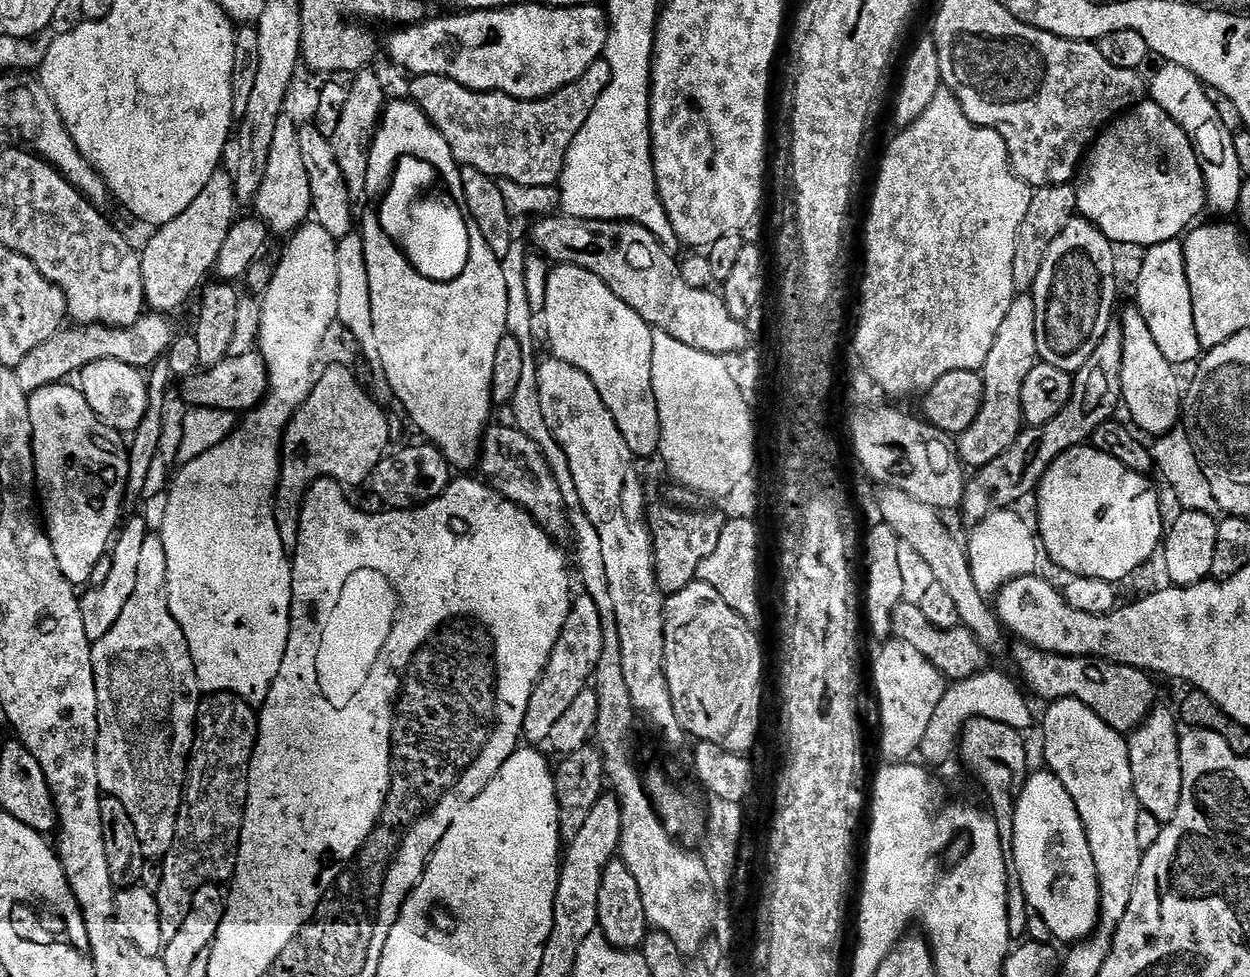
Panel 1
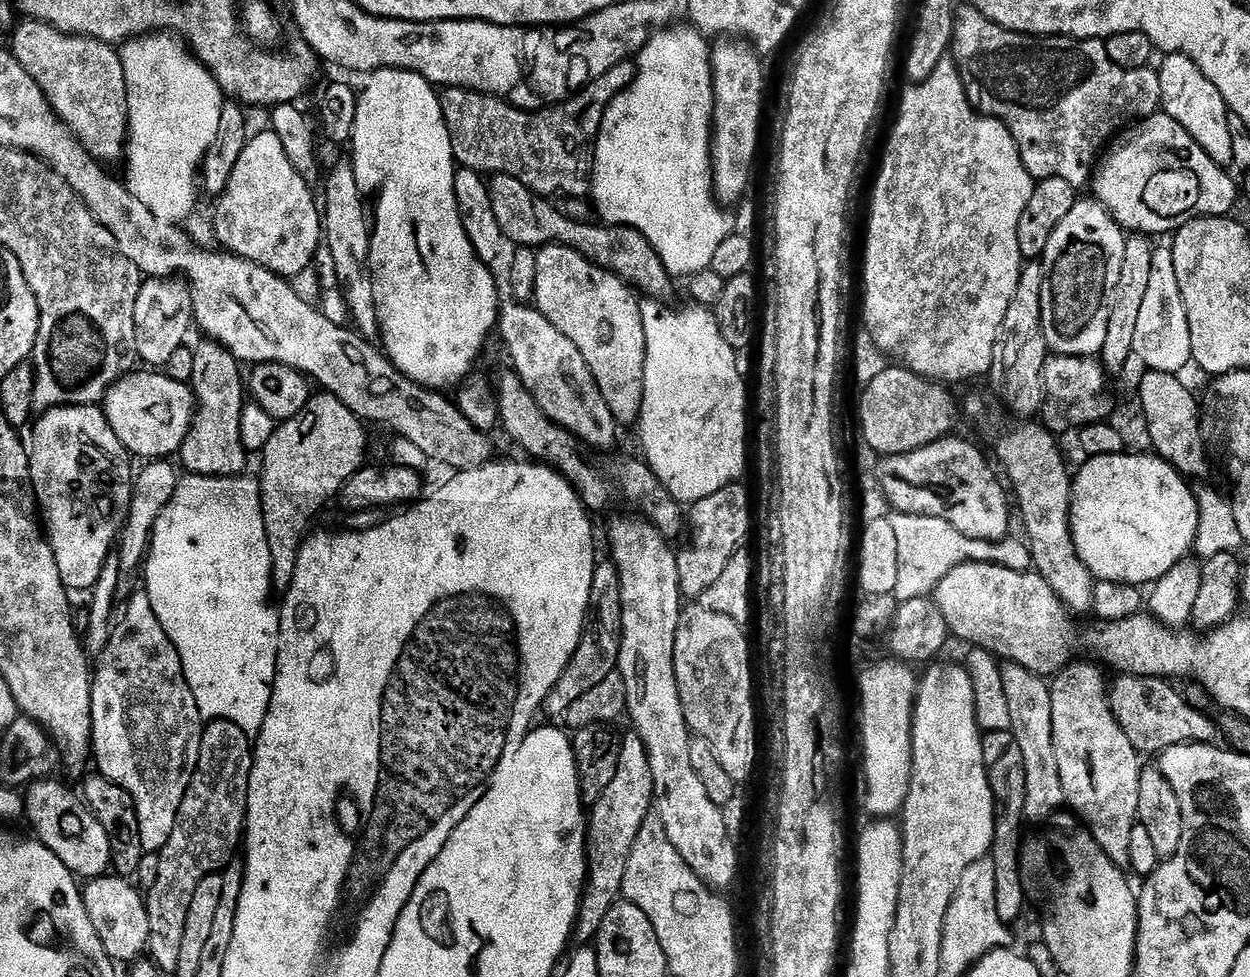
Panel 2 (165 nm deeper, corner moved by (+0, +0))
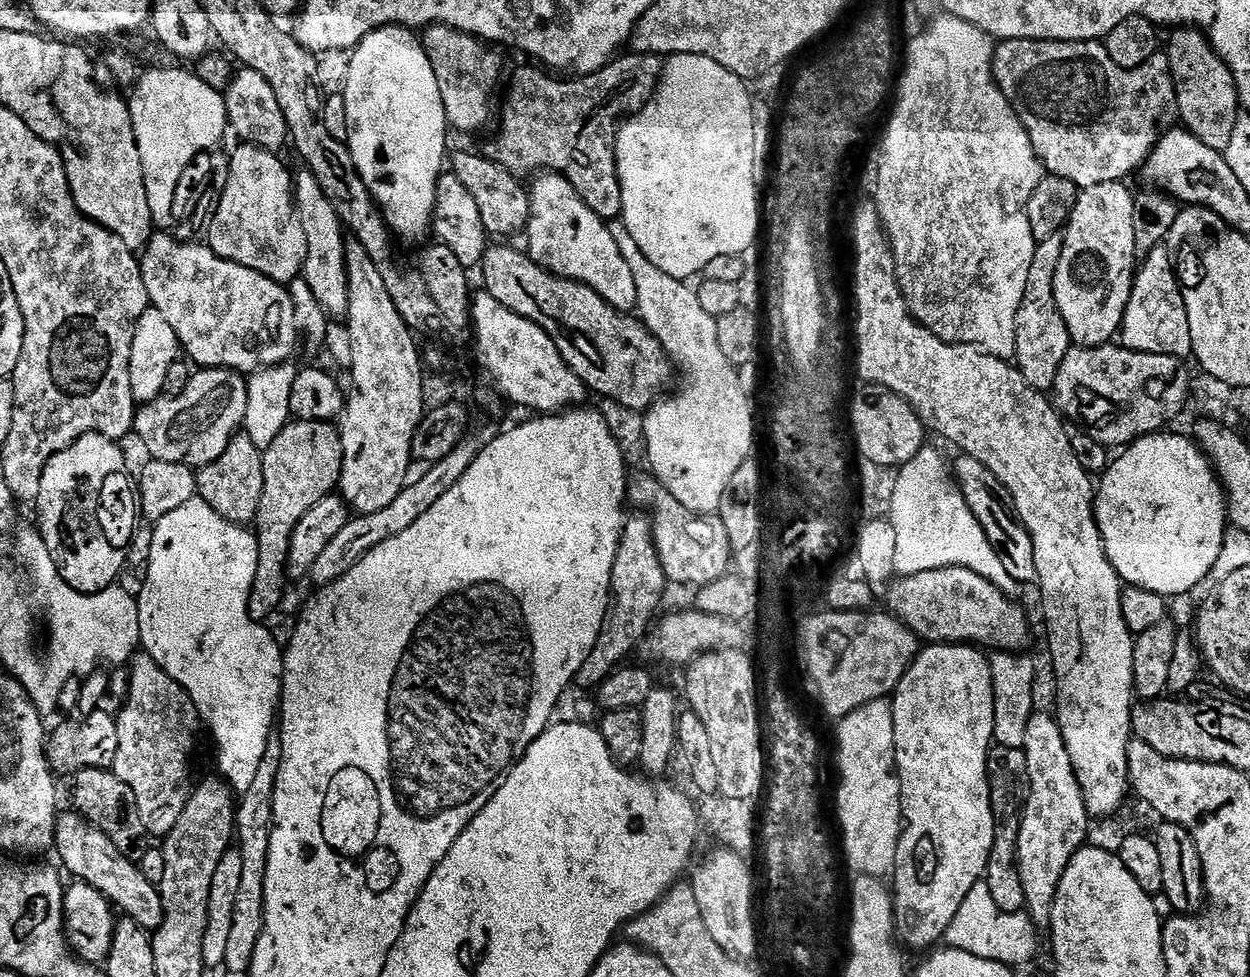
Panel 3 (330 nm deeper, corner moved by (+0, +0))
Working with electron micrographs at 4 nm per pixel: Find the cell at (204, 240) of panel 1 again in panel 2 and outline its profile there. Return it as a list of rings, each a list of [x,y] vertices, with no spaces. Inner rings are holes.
[[[148,278],[141,283],[138,302],[134,302],[136,354],[148,366],[170,362],[174,350],[185,347],[188,331],[193,331],[192,290],[180,278]]]

